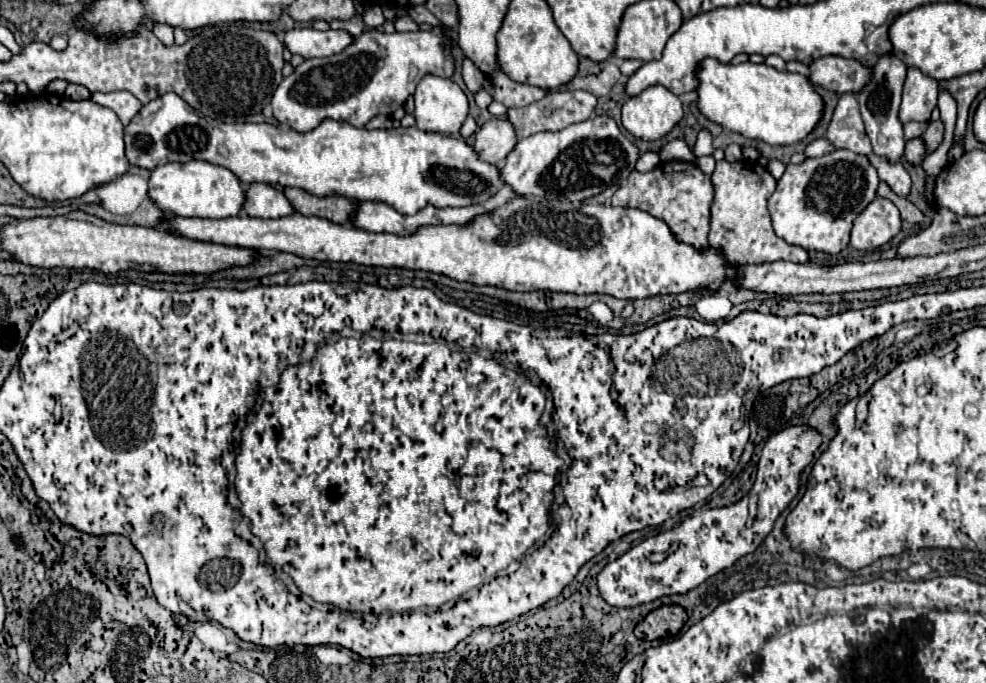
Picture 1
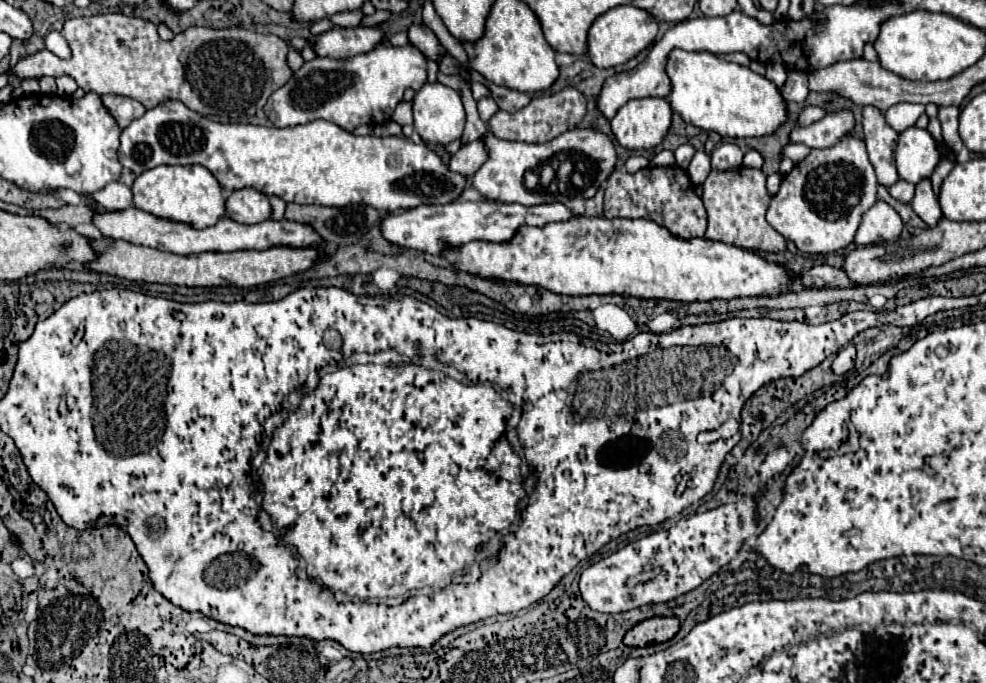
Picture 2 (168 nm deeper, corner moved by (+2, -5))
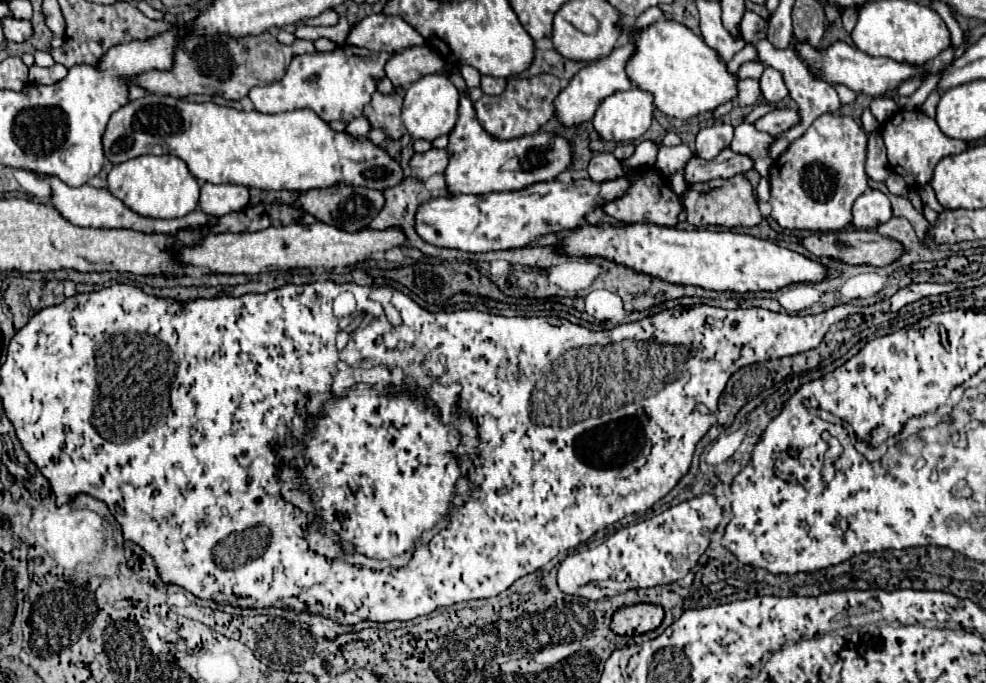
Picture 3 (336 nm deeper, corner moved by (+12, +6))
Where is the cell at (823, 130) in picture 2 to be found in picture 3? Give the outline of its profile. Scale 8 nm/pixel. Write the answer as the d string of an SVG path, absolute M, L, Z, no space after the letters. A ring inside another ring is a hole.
M778 108L766 116L762 116L754 126L762 132L768 132L768 134L784 134L788 132L790 128L794 128L796 124L800 124L800 114L798 110L788 110L788 108Z

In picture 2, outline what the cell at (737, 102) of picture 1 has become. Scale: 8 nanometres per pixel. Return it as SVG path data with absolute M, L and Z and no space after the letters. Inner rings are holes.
M674 49L666 63L666 75L670 77L670 107L676 111L684 123L694 125L704 131L716 131L722 137L760 137L776 131L786 121L786 101L780 95L780 89L766 77L750 71L748 67L728 63L708 51L684 51Z

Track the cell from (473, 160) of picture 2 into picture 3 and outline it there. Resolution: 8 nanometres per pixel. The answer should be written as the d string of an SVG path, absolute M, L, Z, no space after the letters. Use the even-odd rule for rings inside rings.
M436 148L424 154L414 154L414 158L410 160L412 178L420 178L420 180L428 180L432 174L444 172L446 166L448 166L448 152Z

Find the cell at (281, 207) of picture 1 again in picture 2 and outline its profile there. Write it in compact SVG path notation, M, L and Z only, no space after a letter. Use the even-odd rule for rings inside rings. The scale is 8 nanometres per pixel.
M256 189L234 191L224 205L226 215L238 223L260 223L270 219L268 197Z

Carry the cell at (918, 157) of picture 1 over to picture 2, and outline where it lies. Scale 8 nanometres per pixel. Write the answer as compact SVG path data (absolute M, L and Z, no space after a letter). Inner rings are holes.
M910 127L900 133L898 145L894 151L896 167L900 179L908 183L920 183L922 179L930 177L934 167L940 163L942 153L946 153L948 159L956 159L956 155L950 151L946 143L938 143L928 129Z

